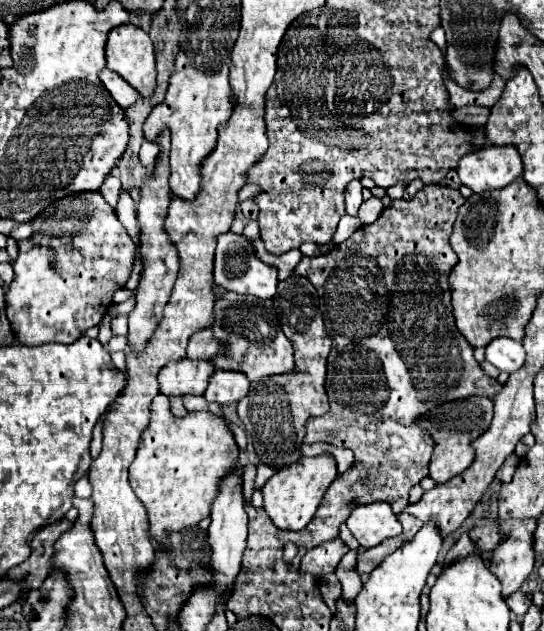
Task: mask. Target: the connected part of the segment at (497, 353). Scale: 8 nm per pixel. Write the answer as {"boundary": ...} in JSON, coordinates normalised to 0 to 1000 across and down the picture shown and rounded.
{"boundary":[[[934,534],[904,537],[893,547],[893,572],[915,582],[919,588],[945,591],[963,578],[963,550],[952,540],[941,540]]]}

